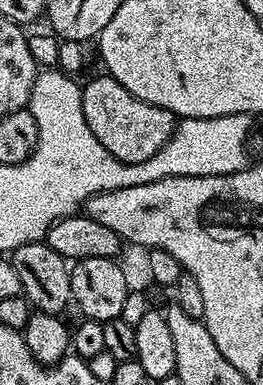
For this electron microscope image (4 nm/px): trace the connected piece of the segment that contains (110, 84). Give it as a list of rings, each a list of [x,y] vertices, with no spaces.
[[[104,72],[101,75],[101,78],[92,78],[88,83],[84,82],[82,86],[82,116],[86,116],[86,124],[90,124],[90,132],[94,132],[98,144],[102,144],[102,148],[106,148],[106,152],[110,152],[110,156],[118,160],[123,162],[150,160],[150,156],[154,156],[154,152],[158,152],[158,148],[162,148],[166,140],[170,140],[172,131],[178,125],[176,115],[166,108],[146,104],[146,100],[138,100],[138,96],[122,88],[122,84],[118,84],[118,80],[114,80],[111,74]]]

